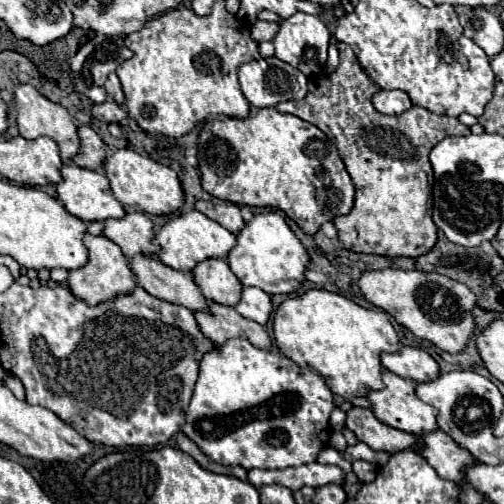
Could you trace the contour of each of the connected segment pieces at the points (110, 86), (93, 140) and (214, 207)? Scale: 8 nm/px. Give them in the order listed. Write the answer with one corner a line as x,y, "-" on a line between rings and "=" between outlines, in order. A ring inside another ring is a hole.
109,73
109,77
107,77
107,81
105,81
105,89
107,89
107,93
111,95
111,99
117,99
117,103
125,103
125,95
123,95
123,91
121,91
121,83
119,83
119,77
115,75
115,73
=
81,125
77,129
77,135
81,139
81,147
79,147
79,153
71,161
85,169
99,169
107,155
101,137
87,125
=
197,201
195,209
201,211
203,215
207,215
209,219
217,221
219,225
223,225
225,229
229,229
231,233
237,233
243,227
243,217
241,211
235,203
209,203
209,201

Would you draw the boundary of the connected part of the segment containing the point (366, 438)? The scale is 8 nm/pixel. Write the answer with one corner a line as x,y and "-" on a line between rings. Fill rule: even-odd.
353,407
351,411
347,411
345,425
357,435
359,441
367,443
369,447
373,447
377,451
397,453
397,451
409,449
413,443
417,443
415,435
409,435
409,433
393,429
393,427
385,427
381,421
375,419
371,409

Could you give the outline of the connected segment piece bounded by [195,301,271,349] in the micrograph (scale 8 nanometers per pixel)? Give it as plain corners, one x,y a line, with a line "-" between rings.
209,301
209,311
195,311
195,319
201,333
213,343
225,343
225,339
241,337
259,349
271,347
271,339
265,327
237,315
233,307

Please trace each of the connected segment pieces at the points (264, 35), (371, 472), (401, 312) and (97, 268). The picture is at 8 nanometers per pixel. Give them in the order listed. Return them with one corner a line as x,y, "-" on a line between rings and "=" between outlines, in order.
255,21
253,27
251,27
251,35
253,35
253,39
257,43
271,41
277,35
277,31
279,31
279,23
277,21
273,21
273,23
269,23
269,21
=
353,461
351,467
353,467
353,473
355,473
363,483
369,483
369,481
375,479
375,467
373,467
371,463
367,463
367,461
=
387,267
381,271
365,271
357,285
369,303
385,309
397,319
399,325
407,327
417,337
431,341
443,351
459,353
475,329
471,315
471,309
475,307
473,293
463,283
457,283
445,275
=
85,233
83,235
83,245
89,251
89,261
79,269
69,271
69,281
67,281
69,289
77,297
85,299
89,305
97,305
105,299
111,299
113,295
129,293
135,287
135,279
133,279
133,273
129,269
129,259
121,253
121,249
113,241
109,241
103,235

